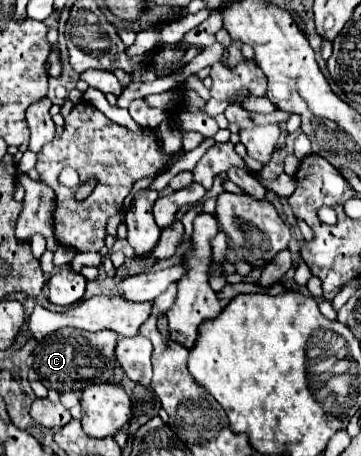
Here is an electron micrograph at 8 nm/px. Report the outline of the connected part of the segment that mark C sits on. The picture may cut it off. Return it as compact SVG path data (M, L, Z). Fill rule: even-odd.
M73 327L59 329L43 339L33 351L33 371L39 375L39 381L47 389L55 389L57 393L85 389L93 383L111 381L115 371L115 345L119 335L115 331L81 331Z

